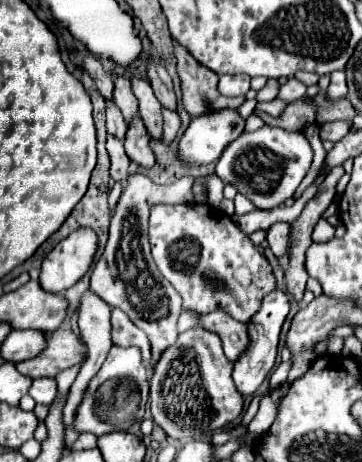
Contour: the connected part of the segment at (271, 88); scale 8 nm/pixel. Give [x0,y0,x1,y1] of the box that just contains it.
[256,79,278,101]

